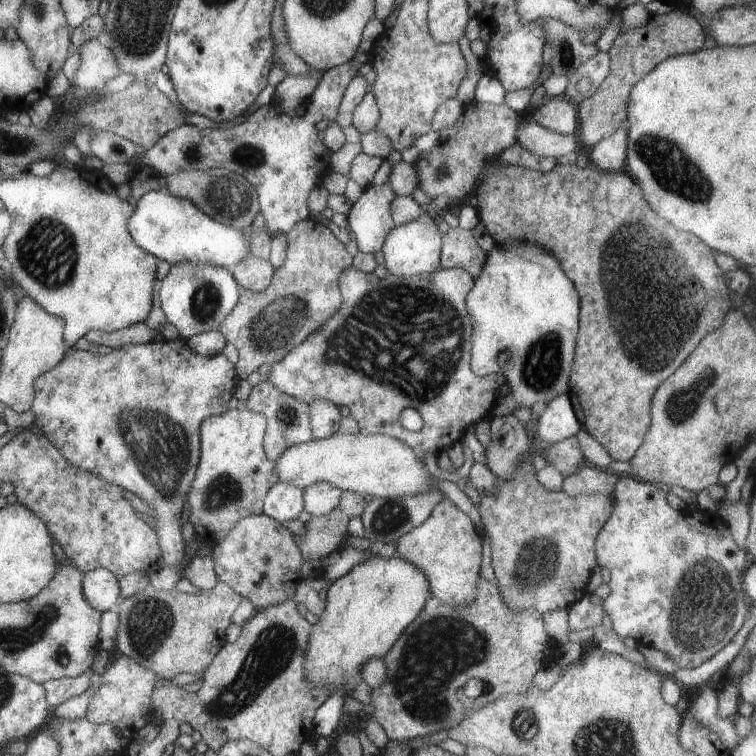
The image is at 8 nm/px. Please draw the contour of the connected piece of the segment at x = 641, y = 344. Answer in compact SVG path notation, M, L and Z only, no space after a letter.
M491 164L485 170L485 176L483 176L481 184L475 188L473 196L477 196L477 208L475 208L477 216L481 218L489 236L493 238L495 248L513 248L519 244L535 244L537 248L547 250L559 262L559 266L563 268L567 278L573 282L575 290L579 294L579 332L577 332L577 342L575 342L575 358L573 358L573 368L569 374L569 392L567 394L569 394L573 412L577 416L577 422L583 426L583 430L587 430L593 436L593 440L599 442L613 460L629 462L635 456L637 448L643 444L643 438L651 426L649 412L651 412L651 398L653 398L651 394L655 392L655 388L677 370L677 366L689 356L691 350L695 350L703 342L703 338L707 334L717 332L723 326L727 312L733 308L729 302L729 296L733 294L733 290L727 286L725 272L715 262L715 250L709 248L699 238L695 238L693 234L677 232L673 228L673 224L661 220L655 212L651 212L645 198L641 198L639 186L629 178L627 172L601 172L595 166L577 168L573 164L573 166L555 166L553 170L543 174L543 172L533 172L527 168L513 168L513 166L497 170L497 166Z

